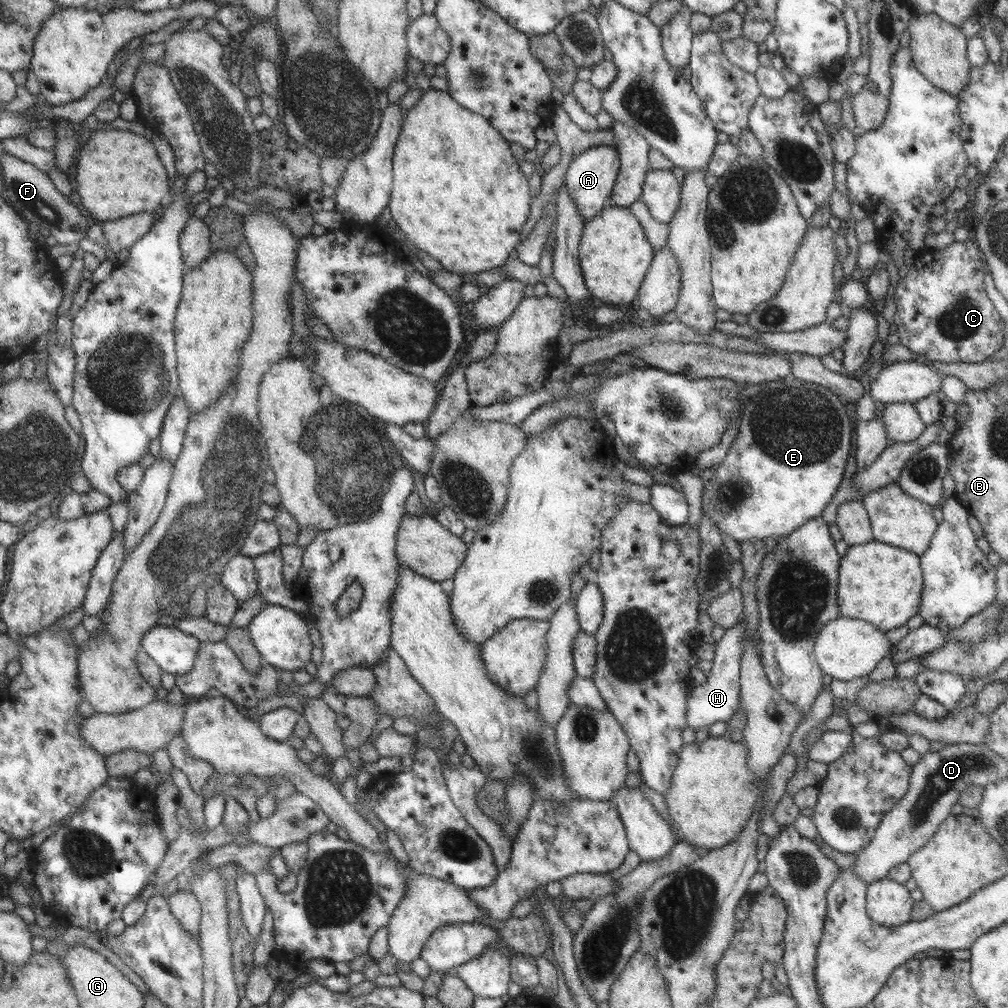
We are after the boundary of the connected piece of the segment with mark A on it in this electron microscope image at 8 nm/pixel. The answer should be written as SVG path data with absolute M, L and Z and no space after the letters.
M603 145L587 148L569 163L564 178L565 190L571 203L577 207L578 213L586 221L593 218L603 207L608 206L619 165L620 158L616 147Z

